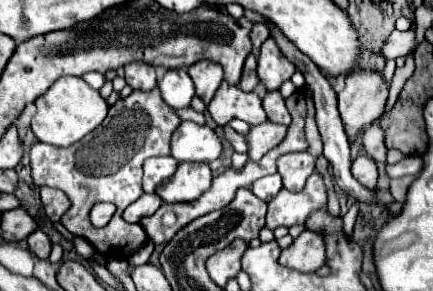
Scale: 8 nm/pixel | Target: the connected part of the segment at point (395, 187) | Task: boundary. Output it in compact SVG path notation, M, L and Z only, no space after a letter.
M404 176L404 178L394 178L390 182L390 192L394 196L396 202L404 202L406 194L408 194L408 186L416 180L416 176Z

